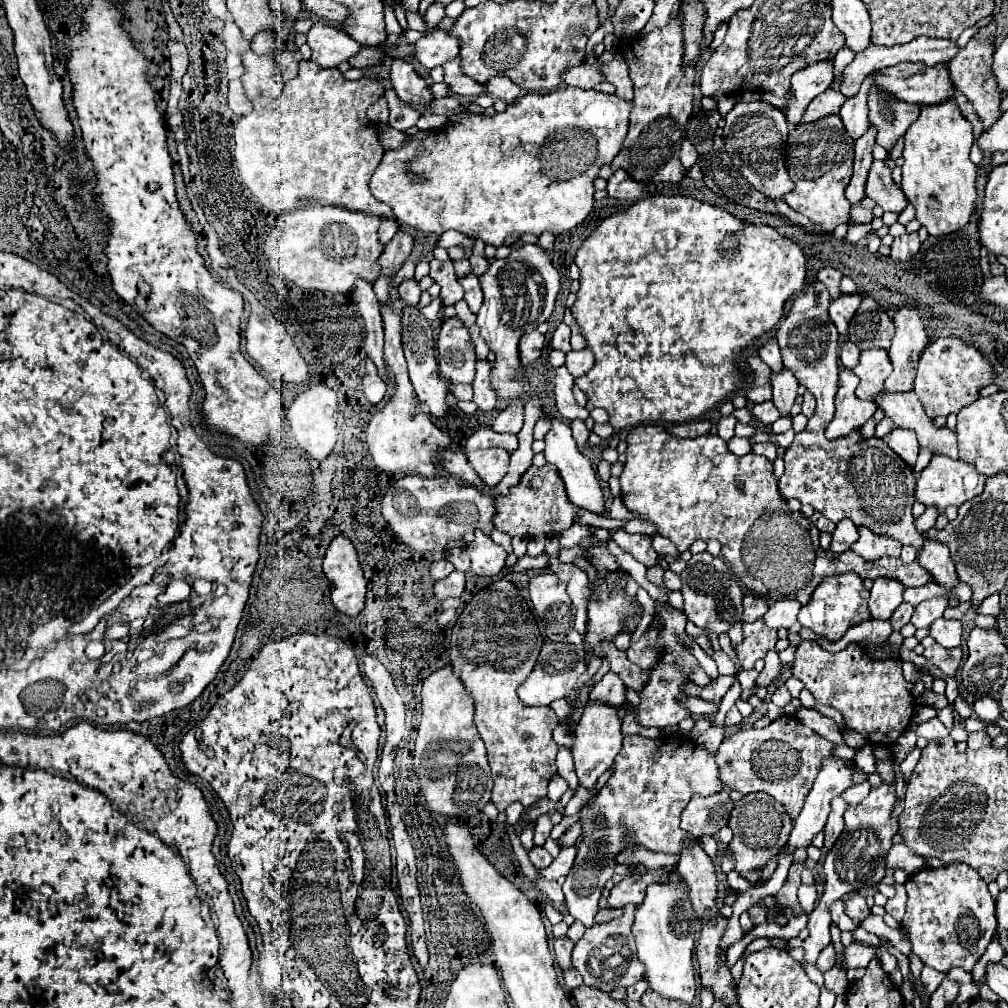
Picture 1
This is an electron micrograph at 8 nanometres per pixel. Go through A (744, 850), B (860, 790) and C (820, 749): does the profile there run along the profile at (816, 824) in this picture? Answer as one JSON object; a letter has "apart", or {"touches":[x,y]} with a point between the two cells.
{"A":{"touches":[790,832]},"B":{"touches":[847,788]},"C":{"touches":[812,786]}}

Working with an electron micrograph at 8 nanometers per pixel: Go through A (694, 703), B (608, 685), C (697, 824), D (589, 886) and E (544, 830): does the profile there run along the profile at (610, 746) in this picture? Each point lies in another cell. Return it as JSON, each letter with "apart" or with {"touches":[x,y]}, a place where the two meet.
{"A":"apart","B":{"touches":[603,702]},"C":"apart","D":{"touches":[618,752]},"E":"apart"}

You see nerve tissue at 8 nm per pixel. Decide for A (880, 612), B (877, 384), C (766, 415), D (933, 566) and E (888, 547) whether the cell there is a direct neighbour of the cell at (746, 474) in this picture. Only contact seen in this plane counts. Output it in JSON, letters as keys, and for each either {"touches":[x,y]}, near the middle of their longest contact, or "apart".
{"A":{"touches":[891,578]},"B":"apart","C":"apart","D":{"touches":[925,568]},"E":{"touches":[872,560]}}

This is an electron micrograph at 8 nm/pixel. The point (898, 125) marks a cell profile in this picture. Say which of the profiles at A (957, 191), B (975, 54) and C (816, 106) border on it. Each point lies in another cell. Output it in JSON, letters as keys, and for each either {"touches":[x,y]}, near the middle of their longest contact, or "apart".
{"A":{"touches":[913,121]},"B":"apart","C":"apart"}

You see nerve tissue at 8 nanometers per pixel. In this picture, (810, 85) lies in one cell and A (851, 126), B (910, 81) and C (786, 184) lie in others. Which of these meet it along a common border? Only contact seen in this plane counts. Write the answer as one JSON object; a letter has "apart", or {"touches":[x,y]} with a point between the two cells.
{"A":"apart","B":"apart","C":{"touches":[786,119]}}

